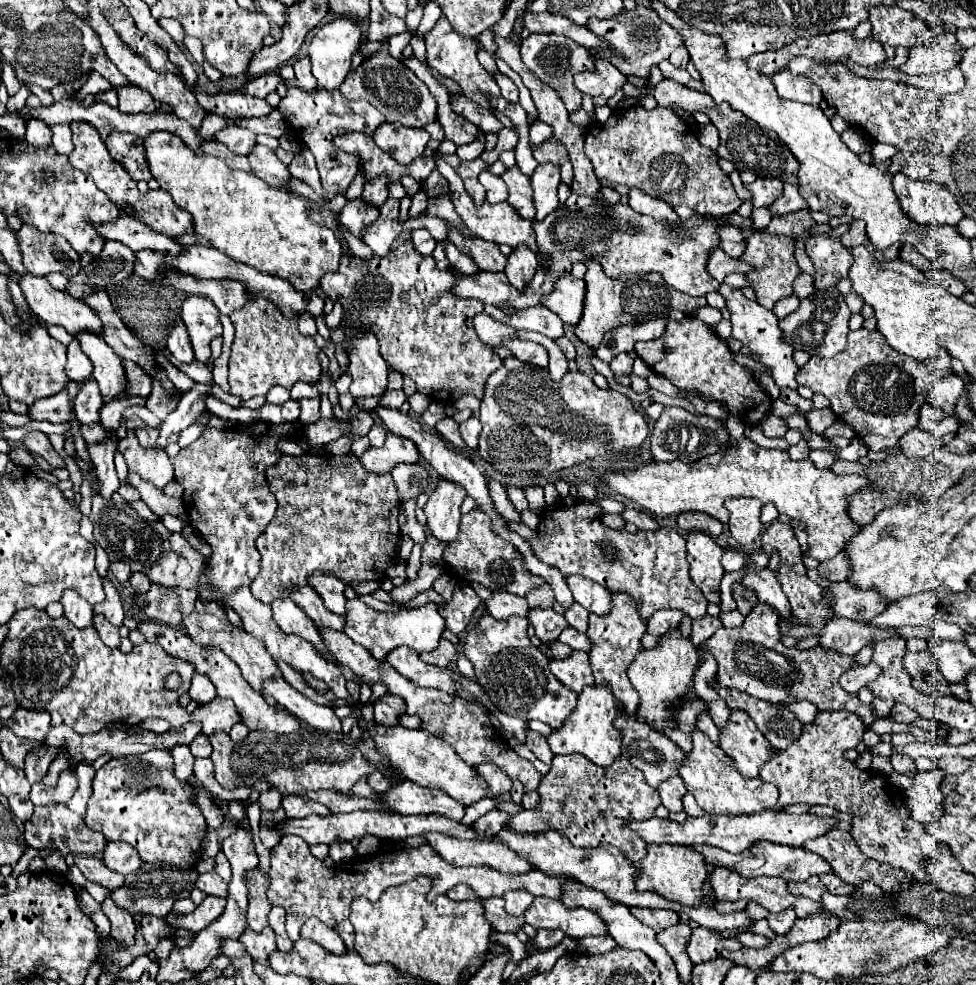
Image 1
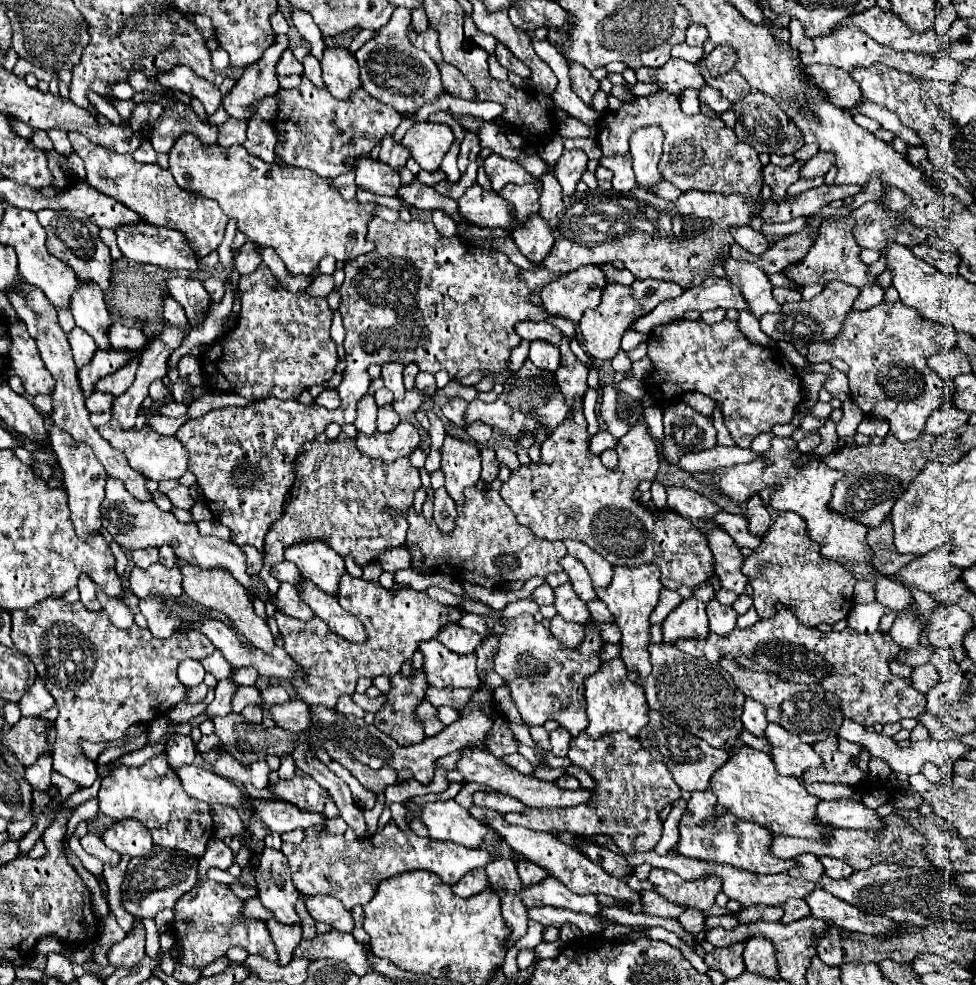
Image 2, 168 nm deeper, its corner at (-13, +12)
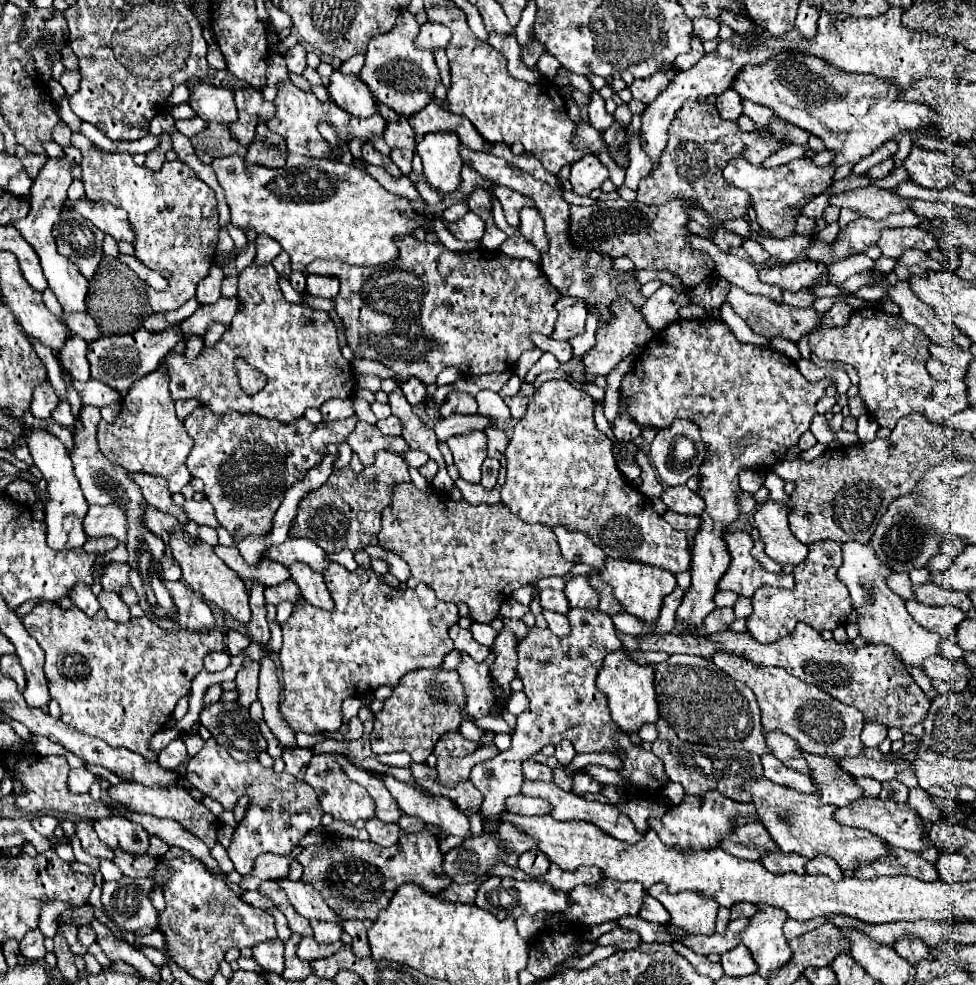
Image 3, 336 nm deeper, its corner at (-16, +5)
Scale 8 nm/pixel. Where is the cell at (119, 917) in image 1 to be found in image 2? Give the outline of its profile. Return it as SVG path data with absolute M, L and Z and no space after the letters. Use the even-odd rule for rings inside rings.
M135 918L133 930L127 932L125 940L113 944L109 950L109 964L115 964L117 968L121 966L133 966L133 962L141 962L145 956L145 928L141 918Z

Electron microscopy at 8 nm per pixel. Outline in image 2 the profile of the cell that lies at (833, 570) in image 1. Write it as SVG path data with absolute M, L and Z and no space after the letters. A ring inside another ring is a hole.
M885 518L885 522L877 528L869 528L867 532L867 544L873 552L871 562L875 566L881 566L883 574L893 574L893 570L899 570L901 566L905 566L909 560L913 558L901 558L901 554L897 554L895 546L893 546L893 526L889 522L889 518Z

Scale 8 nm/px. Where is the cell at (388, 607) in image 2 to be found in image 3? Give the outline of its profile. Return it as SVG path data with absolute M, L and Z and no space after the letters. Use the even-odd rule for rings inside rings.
M330 563L324 569L324 579L334 601L334 611L318 609L306 599L300 599L292 617L282 623L284 645L280 649L280 663L284 689L280 713L294 731L310 735L340 729L340 705L346 697L370 695L380 685L394 687L408 671L420 667L440 667L444 657L454 649L454 643L448 637L448 627L460 619L456 605L440 601L424 583L416 589L402 591L386 585L384 577L374 569L358 565L356 571L348 571L338 563Z

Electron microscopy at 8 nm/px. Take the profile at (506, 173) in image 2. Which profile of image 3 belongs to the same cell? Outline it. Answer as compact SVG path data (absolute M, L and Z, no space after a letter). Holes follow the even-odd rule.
M460 143L460 157L462 157L464 165L472 165L472 169L478 171L482 177L492 179L498 185L506 185L506 187L530 197L536 203L536 209L540 211L540 215L546 223L546 233L550 237L550 249L546 253L540 253L544 273L548 275L550 283L558 287L558 291L562 295L572 295L572 297L586 301L586 309L598 313L600 325L608 325L610 321L614 321L614 315L610 311L612 303L630 301L634 307L642 307L646 303L646 297L640 293L640 283L636 281L636 271L620 273L620 271L612 269L612 259L608 255L604 255L600 251L582 251L572 245L574 241L568 233L570 203L564 201L560 189L554 189L548 183L534 179L530 173L510 165L506 159L496 157L490 151L474 151L474 149L466 147L464 143Z

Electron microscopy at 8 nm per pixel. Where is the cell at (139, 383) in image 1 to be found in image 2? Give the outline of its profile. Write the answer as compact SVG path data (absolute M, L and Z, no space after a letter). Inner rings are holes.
M133 356L125 366L121 366L117 372L101 378L95 386L95 390L101 390L101 392L111 392L113 396L121 396L125 394L125 390L133 384L135 380L135 370L139 366L139 358Z

